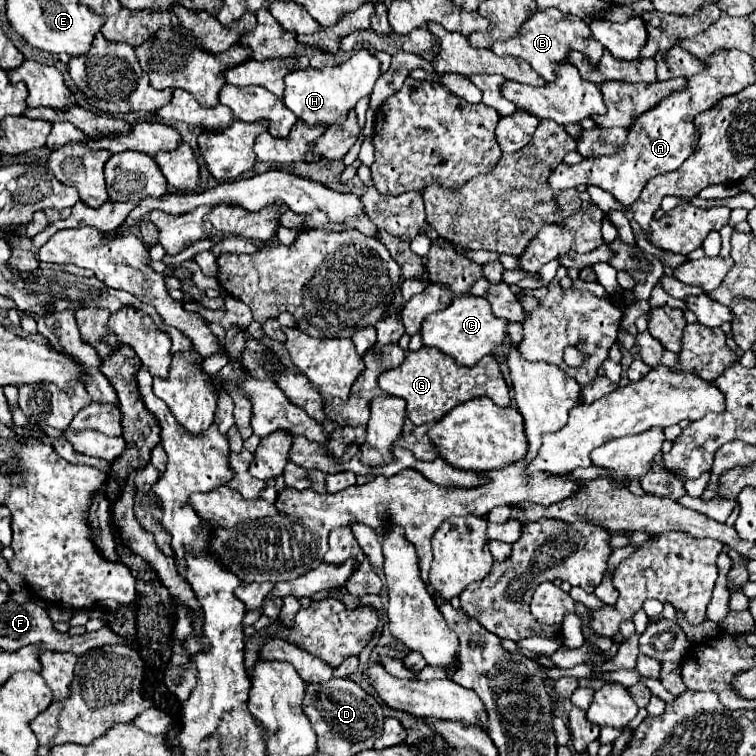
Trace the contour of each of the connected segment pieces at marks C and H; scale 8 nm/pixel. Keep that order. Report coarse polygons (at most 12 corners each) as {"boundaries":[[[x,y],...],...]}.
{"boundaries":[[[455,297],[423,321],[423,345],[473,367],[507,337],[487,299]],[[367,49],[333,69],[285,77],[283,103],[305,125],[341,125],[381,65]]]}

